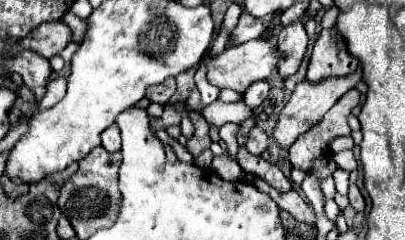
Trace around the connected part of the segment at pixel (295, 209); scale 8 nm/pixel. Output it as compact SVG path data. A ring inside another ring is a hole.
M252 178L252 184L256 184L258 188L262 188L264 192L268 192L282 210L290 212L298 222L308 222L308 224L314 224L316 222L316 214L314 210L304 202L304 198L296 192L296 190L290 190L290 192L276 192L276 188L270 188L266 182L262 182L260 178Z

